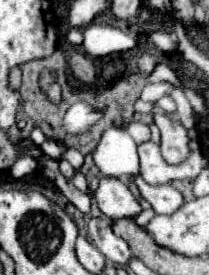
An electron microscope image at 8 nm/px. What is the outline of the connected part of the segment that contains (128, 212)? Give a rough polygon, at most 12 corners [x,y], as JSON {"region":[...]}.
{"region":[[100,178],[98,208],[110,220],[136,218],[142,206],[118,178]]}

